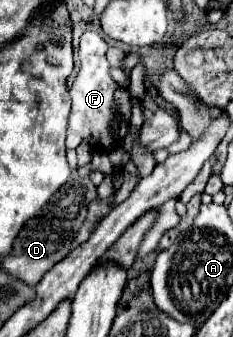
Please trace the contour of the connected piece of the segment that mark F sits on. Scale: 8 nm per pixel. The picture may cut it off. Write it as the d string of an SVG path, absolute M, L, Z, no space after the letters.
M87 31L81 37L81 71L71 87L71 115L69 115L69 127L77 131L85 143L93 145L95 149L109 149L115 143L111 121L117 115L117 101L115 101L115 89L117 83L109 75L109 63L107 63L107 43L93 31Z

